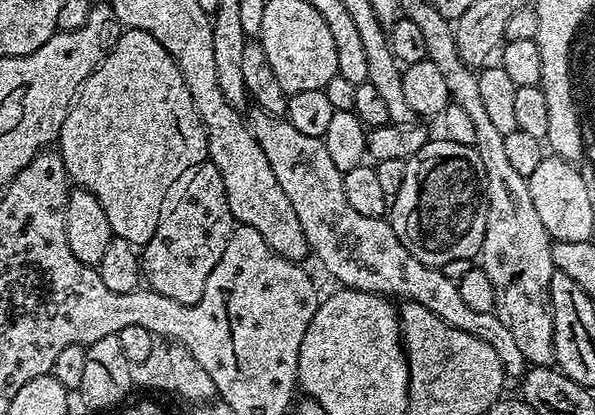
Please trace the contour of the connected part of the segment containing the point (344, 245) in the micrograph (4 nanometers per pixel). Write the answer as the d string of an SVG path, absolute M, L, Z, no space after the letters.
M253 108L251 113L252 134L258 139L262 151L266 151L274 179L278 179L282 191L286 191L286 199L290 199L294 212L298 214L298 223L302 223L302 231L306 231L311 256L316 256L324 264L325 271L340 281L336 283L345 289L422 303L422 307L434 311L434 315L441 317L450 327L466 331L482 339L482 343L490 343L498 359L502 359L506 366L507 376L523 378L526 362L522 351L495 312L473 311L466 307L459 284L448 279L440 267L424 265L414 259L414 255L402 247L398 235L394 235L391 224L384 217L367 217L350 207L344 190L344 174L334 167L321 138L302 135L302 131L296 130L284 117L263 113L260 108Z

